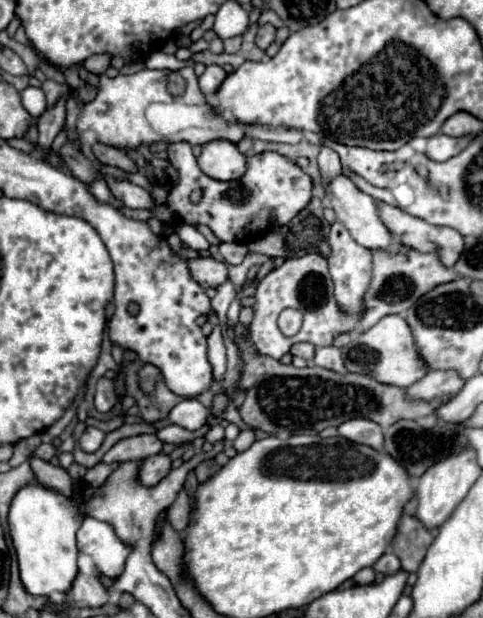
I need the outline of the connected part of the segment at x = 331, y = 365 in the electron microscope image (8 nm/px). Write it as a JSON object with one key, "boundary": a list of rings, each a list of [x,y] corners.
{"boundary":[[[332,345],[330,347],[318,347],[312,363],[318,367],[324,367],[324,369],[332,369],[336,373],[346,373],[342,353],[338,347],[332,347]]]}

